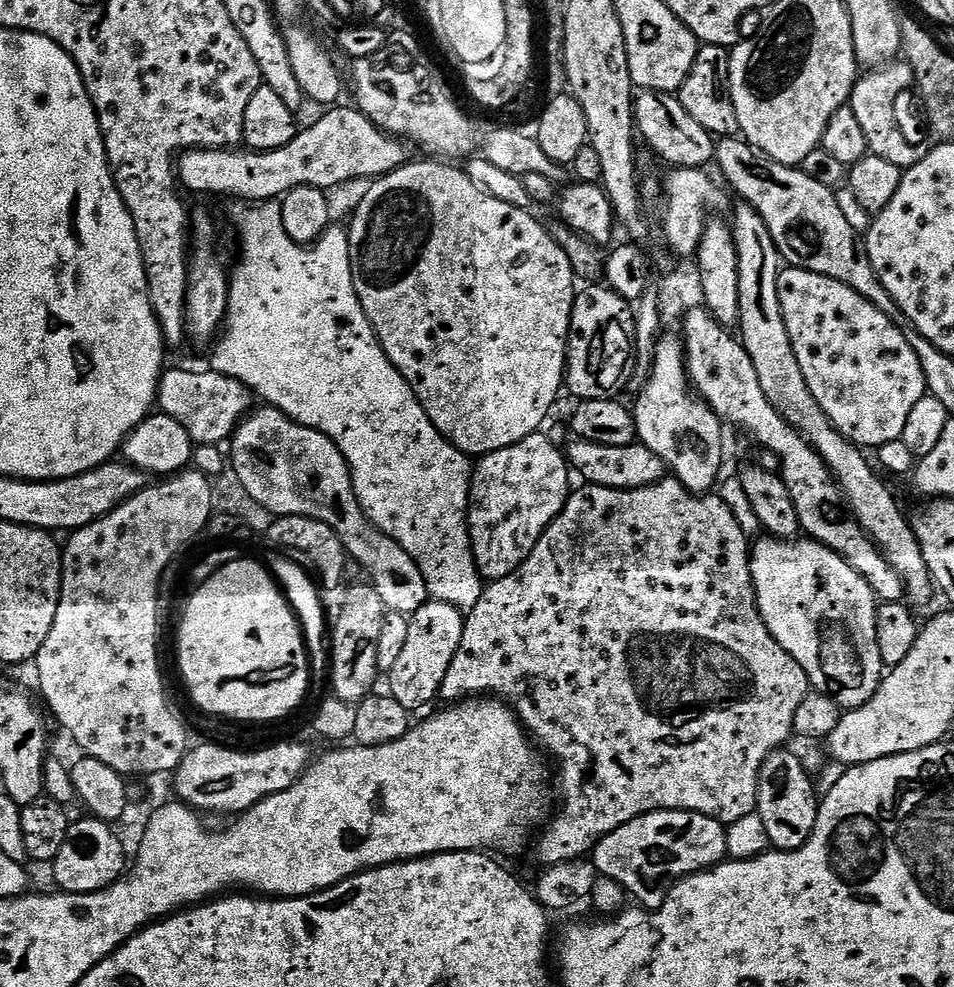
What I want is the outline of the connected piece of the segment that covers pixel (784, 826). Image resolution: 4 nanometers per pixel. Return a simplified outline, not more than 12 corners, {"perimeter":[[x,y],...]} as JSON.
{"perimeter":[[802,766],[758,774],[755,816],[777,852],[810,842],[820,800]]}

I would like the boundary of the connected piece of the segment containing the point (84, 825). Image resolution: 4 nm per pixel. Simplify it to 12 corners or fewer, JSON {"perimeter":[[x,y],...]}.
{"perimeter":[[73,821],[50,871],[68,893],[123,877],[126,852],[107,821]]}

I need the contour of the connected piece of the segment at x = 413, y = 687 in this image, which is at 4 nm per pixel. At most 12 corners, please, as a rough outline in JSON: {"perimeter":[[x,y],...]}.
{"perimeter":[[429,599],[407,621],[387,691],[408,713],[439,697],[465,613]]}

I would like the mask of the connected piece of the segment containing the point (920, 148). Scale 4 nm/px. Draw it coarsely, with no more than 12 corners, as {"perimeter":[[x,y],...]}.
{"perimeter":[[892,62],[861,75],[850,107],[869,153],[901,170],[934,144],[912,109],[916,73]]}

